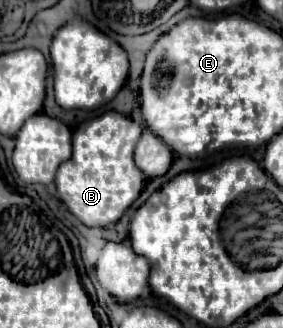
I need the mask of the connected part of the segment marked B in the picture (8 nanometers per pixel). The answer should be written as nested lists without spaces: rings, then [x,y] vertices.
[[[106,111],[74,131],[72,157],[58,167],[56,189],[70,213],[84,225],[106,227],[116,223],[140,195],[146,181],[132,159],[140,135],[142,127],[118,111]]]

